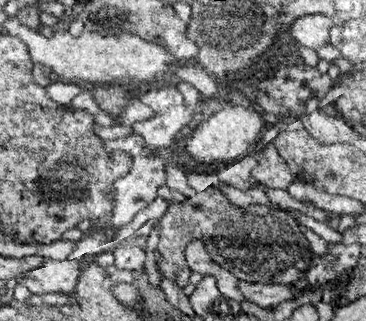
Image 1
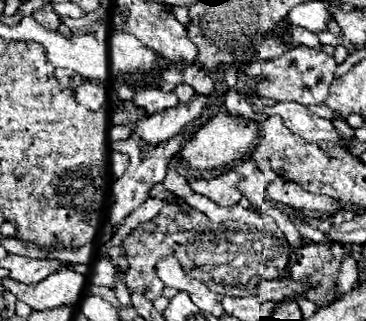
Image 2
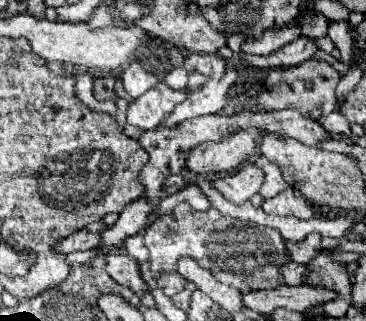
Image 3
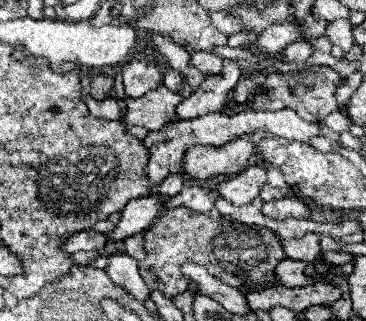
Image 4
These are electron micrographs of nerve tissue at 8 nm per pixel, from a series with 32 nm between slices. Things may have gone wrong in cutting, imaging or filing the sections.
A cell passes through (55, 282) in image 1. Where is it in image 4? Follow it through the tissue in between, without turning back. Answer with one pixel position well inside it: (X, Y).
(49, 170)

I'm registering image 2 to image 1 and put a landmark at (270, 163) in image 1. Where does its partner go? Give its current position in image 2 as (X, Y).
(249, 178)

